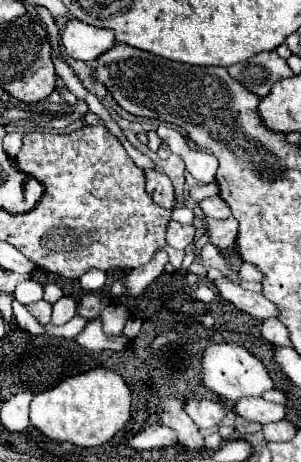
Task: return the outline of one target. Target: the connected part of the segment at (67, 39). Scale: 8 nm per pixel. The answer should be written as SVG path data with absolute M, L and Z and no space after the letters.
M70 19L66 23L60 33L60 41L66 55L86 63L94 61L116 43L114 33L110 29L98 29L78 19Z

